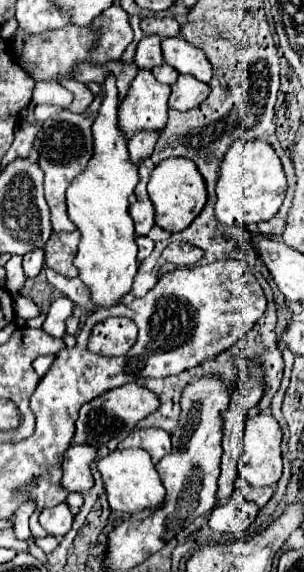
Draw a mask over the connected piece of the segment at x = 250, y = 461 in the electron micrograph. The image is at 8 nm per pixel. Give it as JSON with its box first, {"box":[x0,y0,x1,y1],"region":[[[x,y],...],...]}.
{"box":[238,412,282,486],"region":[[[260,412],[254,418],[246,418],[244,450],[238,460],[238,476],[250,486],[274,486],[282,476],[282,428],[272,414]]]}

